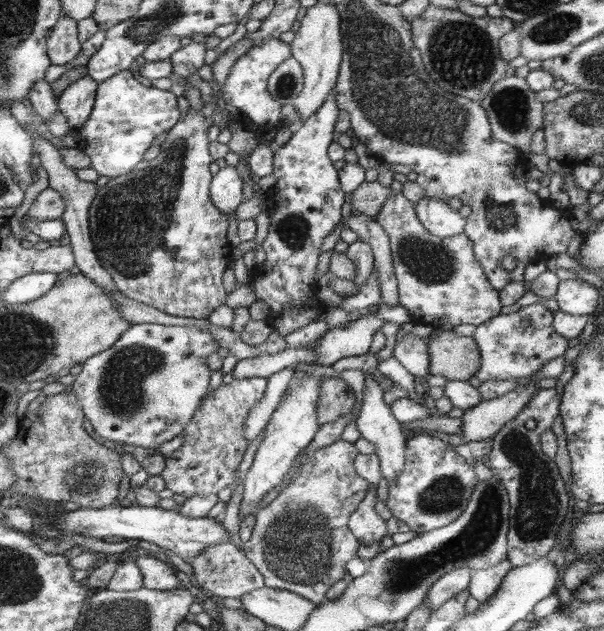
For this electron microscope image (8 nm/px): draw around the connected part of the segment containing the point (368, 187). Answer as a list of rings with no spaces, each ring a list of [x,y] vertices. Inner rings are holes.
[[[377,180],[367,182],[354,190],[350,196],[350,204],[354,210],[366,213],[373,218],[381,212],[381,209],[389,201],[391,188],[382,186]]]

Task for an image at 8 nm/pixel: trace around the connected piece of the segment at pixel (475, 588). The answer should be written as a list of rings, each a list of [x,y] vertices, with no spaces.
[[[508,557],[492,569],[474,570],[467,590],[480,603],[486,603],[496,593],[504,576],[512,570]]]

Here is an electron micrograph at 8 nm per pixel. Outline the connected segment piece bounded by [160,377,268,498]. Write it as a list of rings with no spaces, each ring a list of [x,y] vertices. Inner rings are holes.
[[[234,378],[230,384],[222,383],[218,389],[212,391],[211,395],[203,398],[199,409],[194,414],[193,420],[189,422],[187,428],[181,434],[184,444],[180,449],[172,452],[166,458],[164,470],[161,477],[165,480],[165,487],[176,494],[182,494],[186,498],[192,496],[208,496],[208,494],[218,494],[220,490],[234,486],[234,472],[238,464],[244,459],[245,450],[249,444],[245,439],[245,422],[249,409],[256,406],[264,398],[267,387],[267,378]]]

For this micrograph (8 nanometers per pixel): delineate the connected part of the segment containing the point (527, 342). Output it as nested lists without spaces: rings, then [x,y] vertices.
[[[535,303],[509,314],[499,314],[478,326],[471,337],[481,351],[481,368],[476,374],[478,380],[482,383],[528,378],[537,374],[547,361],[562,357],[568,350],[568,340],[557,334],[553,327],[553,313],[544,304]]]

